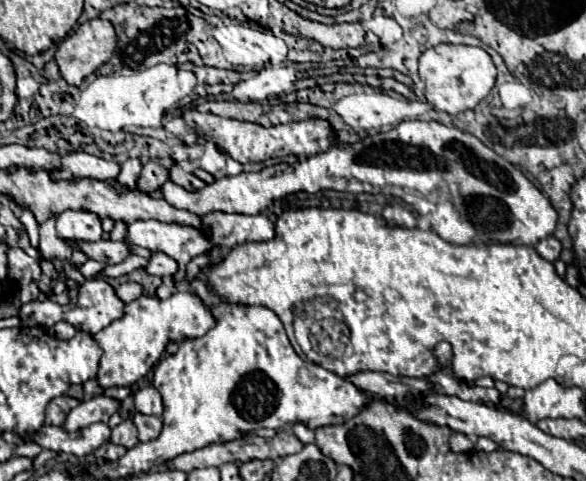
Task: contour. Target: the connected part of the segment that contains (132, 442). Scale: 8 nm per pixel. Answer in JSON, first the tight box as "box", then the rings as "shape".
{"box":[109,421,139,449],"shape":[[[121,421],[117,427],[113,427],[109,441],[115,445],[123,445],[127,449],[135,447],[139,443],[139,439],[137,439],[137,431],[135,431],[133,421]]]}

